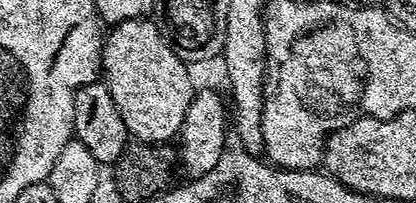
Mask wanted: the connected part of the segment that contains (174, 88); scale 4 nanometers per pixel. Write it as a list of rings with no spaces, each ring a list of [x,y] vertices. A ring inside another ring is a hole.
[[[153,20],[121,21],[105,34],[102,46],[102,73],[116,99],[120,119],[134,141],[166,143],[182,131],[184,115],[196,92],[187,62],[181,61]]]

